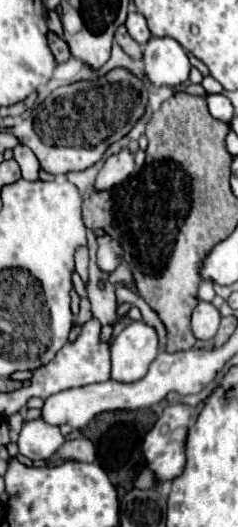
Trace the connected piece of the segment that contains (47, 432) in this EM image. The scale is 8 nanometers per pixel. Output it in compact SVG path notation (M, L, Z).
M42 418L36 420L28 420L22 426L20 438L18 438L18 448L20 454L28 456L30 460L48 460L58 446L62 446L66 438L62 436L58 426L48 424Z

